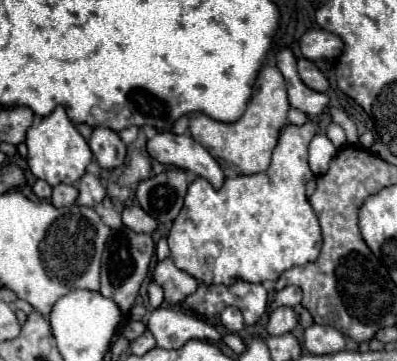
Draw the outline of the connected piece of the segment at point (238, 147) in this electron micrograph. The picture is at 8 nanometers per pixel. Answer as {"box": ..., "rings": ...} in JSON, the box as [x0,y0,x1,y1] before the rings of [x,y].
{"box":[189,66,289,174],"rings":[[[263,66],[259,70],[255,90],[247,104],[247,110],[243,112],[243,116],[237,122],[227,124],[227,122],[209,118],[203,112],[195,112],[189,116],[189,132],[203,148],[213,148],[213,150],[209,150],[209,154],[223,168],[229,168],[235,174],[257,174],[257,172],[265,172],[269,168],[271,152],[277,144],[279,130],[287,122],[287,110],[289,110],[289,100],[287,100],[283,76],[279,82],[279,70],[275,66]]]}

